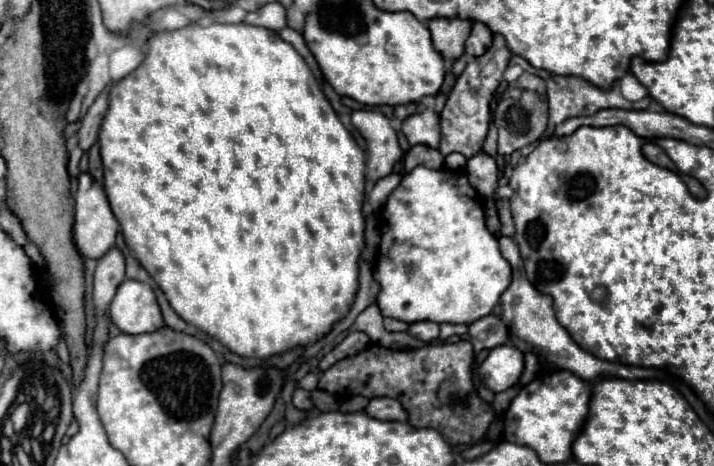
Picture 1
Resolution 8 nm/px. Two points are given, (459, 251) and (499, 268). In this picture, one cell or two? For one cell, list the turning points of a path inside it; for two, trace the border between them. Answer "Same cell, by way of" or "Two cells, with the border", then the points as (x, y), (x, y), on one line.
Same cell, by way of (469, 244)

